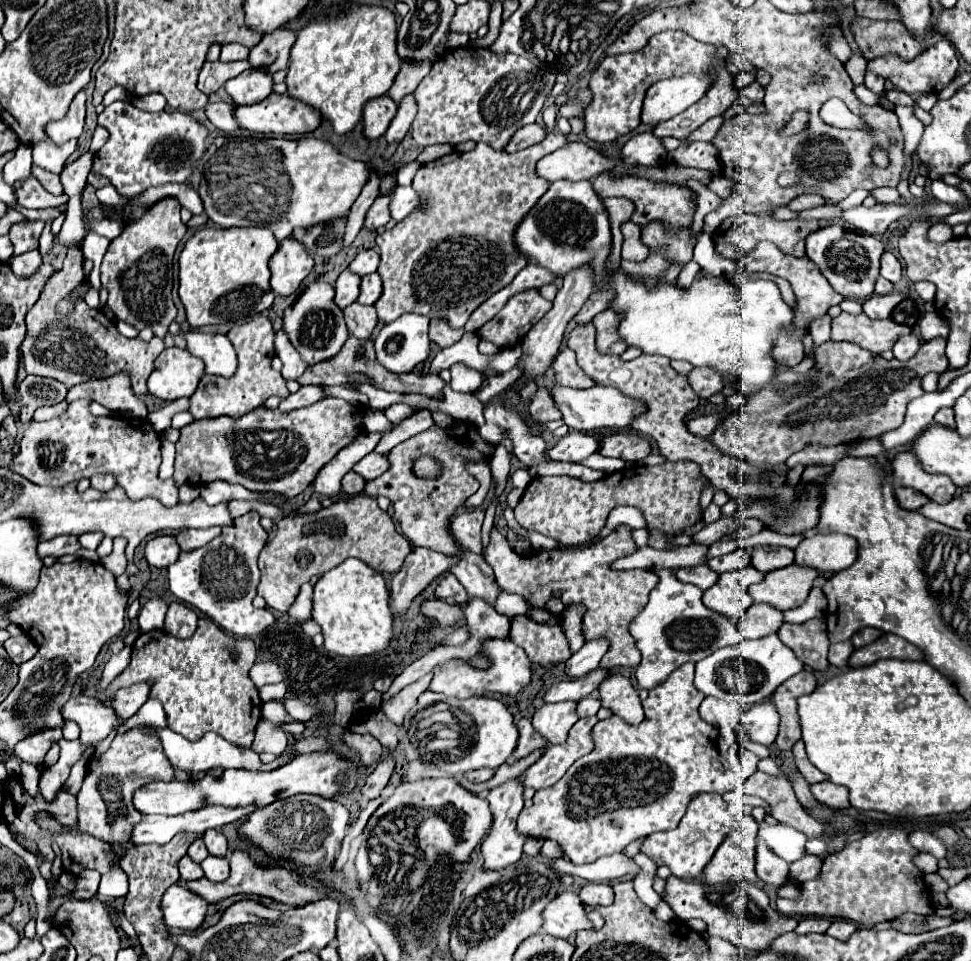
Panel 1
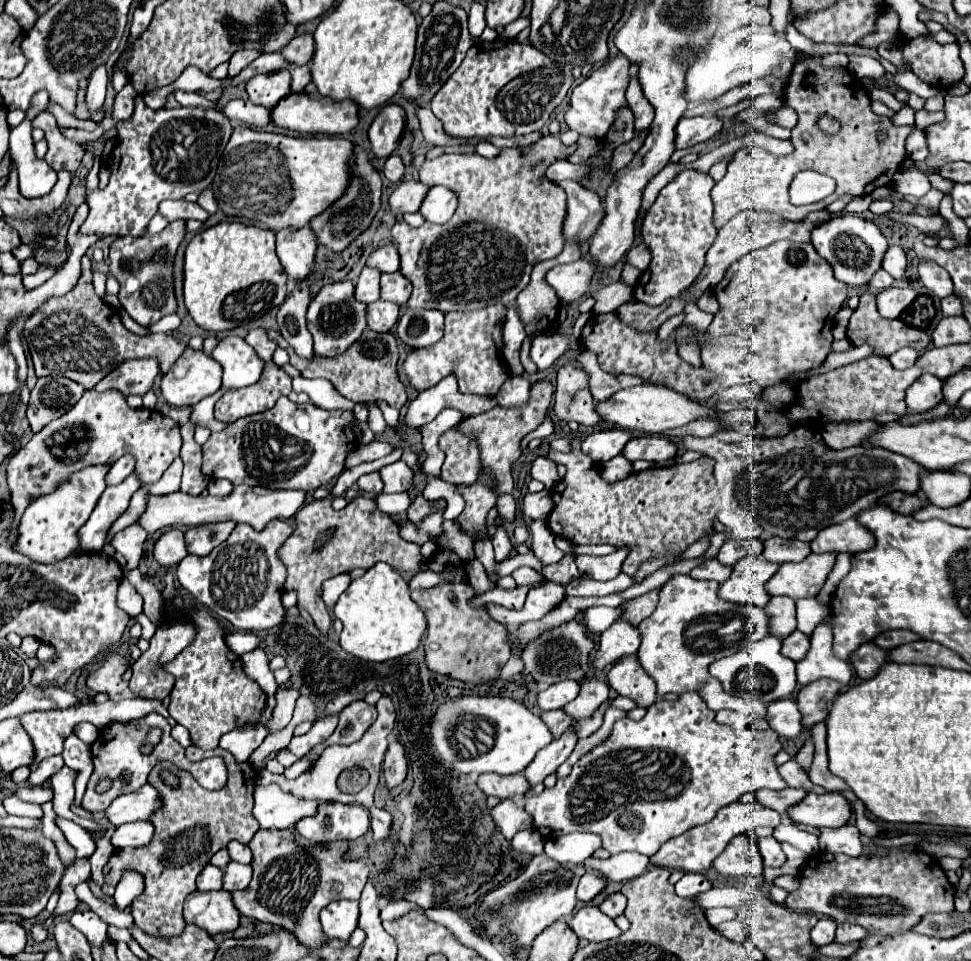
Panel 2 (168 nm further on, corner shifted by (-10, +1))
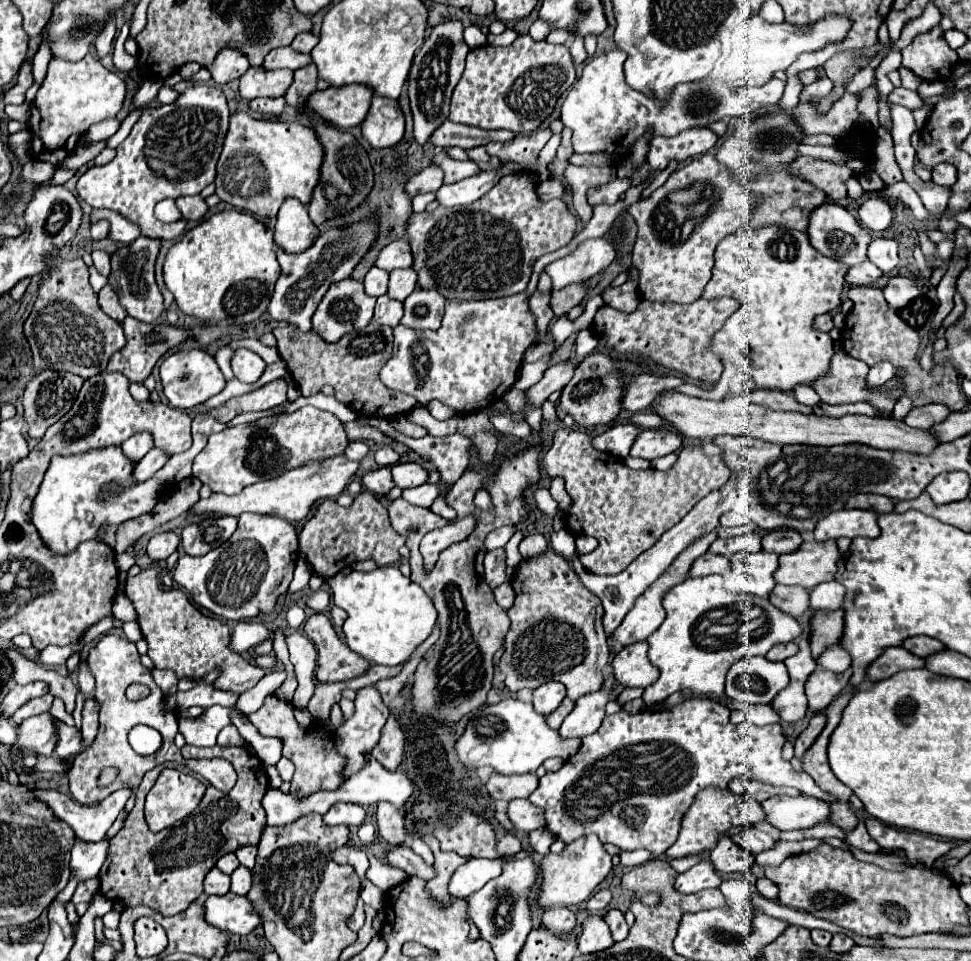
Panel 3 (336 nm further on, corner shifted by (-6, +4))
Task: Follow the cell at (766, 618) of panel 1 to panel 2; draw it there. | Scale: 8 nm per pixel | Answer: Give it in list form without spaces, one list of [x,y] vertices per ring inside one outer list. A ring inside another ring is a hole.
[[[788,596],[770,598],[764,608],[768,612],[768,628],[778,638],[786,638],[796,630],[796,606]]]

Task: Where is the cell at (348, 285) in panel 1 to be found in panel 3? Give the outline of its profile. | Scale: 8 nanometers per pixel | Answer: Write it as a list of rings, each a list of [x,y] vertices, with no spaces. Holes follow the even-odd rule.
[[[372,267],[368,271],[366,279],[364,279],[364,287],[366,287],[366,293],[372,295],[372,297],[386,295],[386,291],[388,291],[388,271]]]

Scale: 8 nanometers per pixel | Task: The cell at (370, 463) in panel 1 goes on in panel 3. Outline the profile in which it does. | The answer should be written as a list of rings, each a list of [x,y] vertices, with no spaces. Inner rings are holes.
[[[396,463],[392,467],[392,477],[398,487],[418,487],[428,481],[428,471],[418,463]]]

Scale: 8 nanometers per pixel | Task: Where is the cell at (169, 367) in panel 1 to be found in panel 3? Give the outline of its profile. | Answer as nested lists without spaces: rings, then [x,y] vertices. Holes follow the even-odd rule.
[[[190,349],[190,351],[178,351],[170,355],[162,365],[160,365],[160,379],[164,385],[164,393],[170,401],[172,407],[176,409],[192,409],[206,399],[214,397],[226,387],[226,379],[212,355],[208,355],[202,349]]]

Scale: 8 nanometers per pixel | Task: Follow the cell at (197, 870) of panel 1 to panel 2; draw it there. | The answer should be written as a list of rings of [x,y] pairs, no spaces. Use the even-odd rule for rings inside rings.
[[[206,864],[206,868],[202,868],[198,880],[196,880],[196,888],[198,890],[220,890],[222,888],[222,876],[224,872],[212,864]]]

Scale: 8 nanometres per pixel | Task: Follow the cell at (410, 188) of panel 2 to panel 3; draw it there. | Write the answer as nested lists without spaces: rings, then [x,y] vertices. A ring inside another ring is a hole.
[[[430,165],[406,183],[406,191],[410,197],[416,197],[418,193],[430,193],[440,189],[442,183],[444,183],[444,171],[438,165]]]

